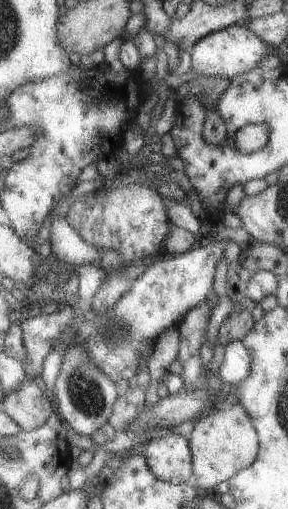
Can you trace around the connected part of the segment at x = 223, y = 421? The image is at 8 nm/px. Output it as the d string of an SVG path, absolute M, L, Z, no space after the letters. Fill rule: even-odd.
M237 403L231 409L209 411L196 421L190 438L195 463L194 482L201 489L216 492L221 483L229 482L258 460L261 440L251 413L243 405Z

